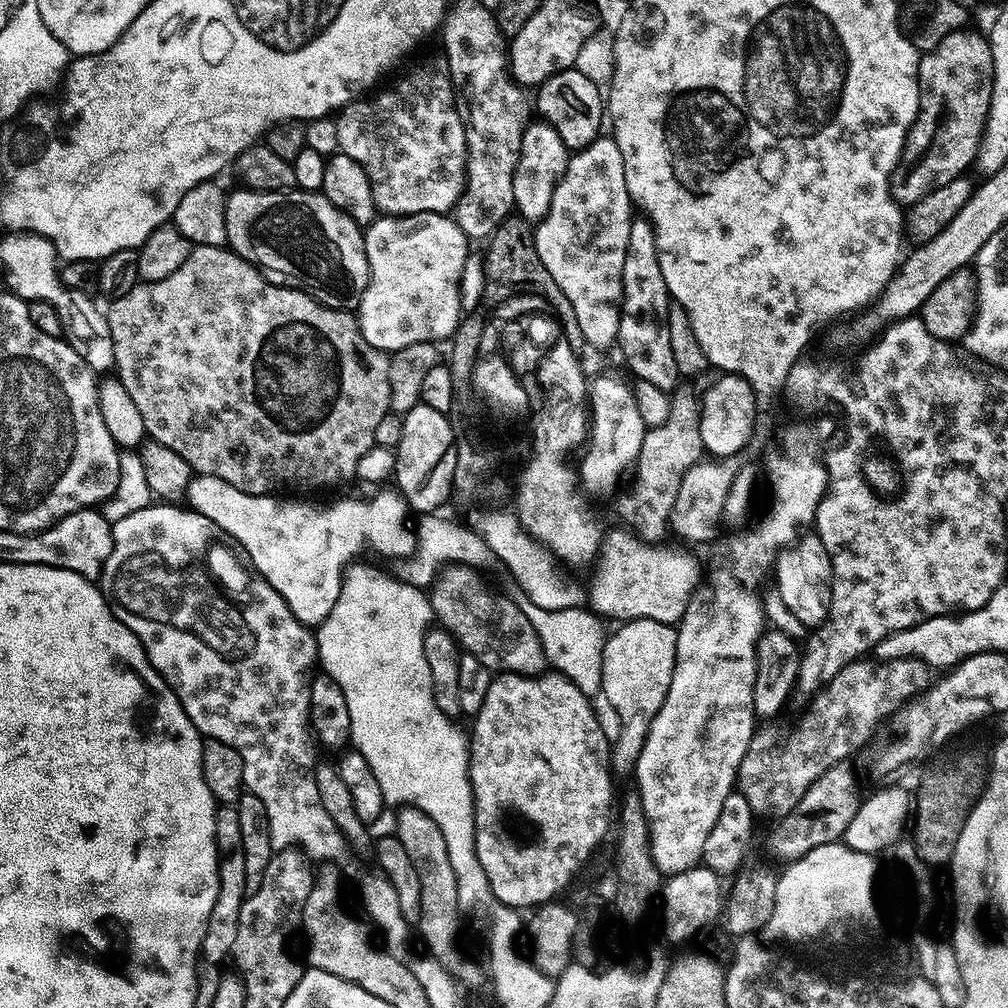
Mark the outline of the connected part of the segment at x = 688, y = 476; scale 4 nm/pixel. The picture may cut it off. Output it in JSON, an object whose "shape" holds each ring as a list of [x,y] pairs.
{"shape":[[[743,455],[721,456],[719,458],[702,458],[682,478],[682,486],[678,486],[678,498],[674,498],[670,528],[677,532],[688,544],[704,544],[707,540],[715,541],[716,527],[725,519],[724,507],[731,483],[743,464]]]}

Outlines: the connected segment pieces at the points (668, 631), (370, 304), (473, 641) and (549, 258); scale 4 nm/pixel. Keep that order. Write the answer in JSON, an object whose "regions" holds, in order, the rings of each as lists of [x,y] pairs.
{"regions":[[[[625,620],[604,642],[601,654],[600,692],[620,719],[620,737],[610,748],[613,769],[633,769],[648,737],[650,726],[666,702],[676,665],[676,628],[652,620]]],[[[423,212],[422,214],[410,214],[409,216],[389,216],[381,215],[379,218],[367,225],[364,232],[364,249],[368,259],[368,285],[366,290],[360,295],[358,305],[358,319],[360,321],[360,333],[370,346],[389,354],[402,350],[402,346],[414,346],[414,342],[433,342],[447,341],[453,332],[459,327],[462,319],[462,309],[459,302],[460,275],[463,272],[463,264],[466,262],[470,253],[470,241],[468,236],[458,225],[451,215],[442,212]]],[[[449,566],[436,577],[430,588],[432,614],[439,627],[448,631],[467,655],[478,658],[489,672],[513,672],[519,676],[538,676],[549,667],[542,642],[522,614],[515,599],[494,596],[480,582],[477,569]]],[[[601,135],[591,140],[585,148],[573,151],[569,155],[566,170],[556,184],[550,210],[535,225],[534,235],[538,256],[573,306],[587,347],[608,348],[617,343],[620,334],[620,302],[624,299],[622,266],[626,266],[626,246],[630,242],[633,219],[634,205],[626,190],[626,170],[622,170],[622,154],[611,135]]]]}

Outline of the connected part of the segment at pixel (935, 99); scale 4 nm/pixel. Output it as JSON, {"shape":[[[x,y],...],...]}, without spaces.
{"shape":[[[961,30],[955,32],[954,34],[946,34],[946,38],[942,38],[942,42],[938,42],[938,46],[934,46],[934,50],[930,50],[929,52],[923,53],[920,58],[920,109],[918,110],[918,114],[916,115],[916,121],[912,123],[912,128],[908,132],[908,137],[906,138],[906,142],[904,143],[904,149],[902,150],[902,154],[900,155],[900,161],[898,162],[898,166],[894,171],[892,171],[892,197],[896,199],[896,203],[901,206],[911,206],[919,202],[922,198],[926,198],[926,194],[930,194],[934,190],[938,190],[938,186],[946,186],[946,182],[954,182],[954,178],[958,178],[959,176],[965,175],[969,170],[968,167],[973,167],[976,164],[976,155],[978,154],[978,150],[980,149],[980,143],[982,142],[982,138],[984,137],[984,127],[986,126],[986,118],[988,117],[988,111],[990,110],[990,102],[992,101],[992,79],[994,78],[994,58],[992,57],[992,45],[990,43],[989,37],[987,35],[979,36],[976,32],[968,32],[969,30]]]}

